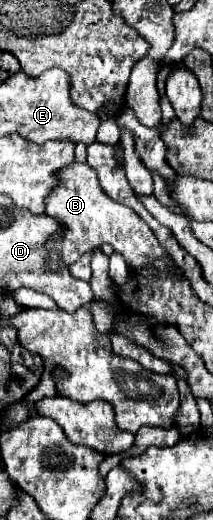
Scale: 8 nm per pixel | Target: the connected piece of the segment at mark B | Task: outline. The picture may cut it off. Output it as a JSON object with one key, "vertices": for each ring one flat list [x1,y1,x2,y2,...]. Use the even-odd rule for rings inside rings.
{"vertices":[[70,164,60,170,56,178,58,182,52,188,52,194,46,196,46,214,50,218,56,218,56,222,60,224,60,234,54,234,46,242,48,262,52,262,52,270,56,270,60,262,64,262,66,266,74,264,84,252,94,250,104,242,108,242,118,254,122,254,132,270,142,270,142,274,152,274,152,268,142,268,148,260,170,260,162,246,156,242,156,236,152,234,150,226,142,222,142,218,136,216,130,208,114,202,102,192,94,168,90,168,88,164]]}

